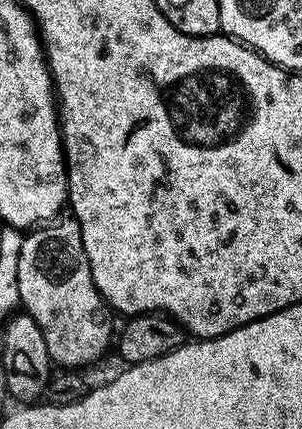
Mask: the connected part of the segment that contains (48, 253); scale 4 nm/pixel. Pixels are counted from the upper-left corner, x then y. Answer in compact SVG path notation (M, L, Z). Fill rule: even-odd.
M67 215L38 226L24 236L21 259L17 259L17 291L22 312L33 318L37 327L41 327L41 335L45 335L45 347L49 347L49 355L56 366L67 371L79 371L84 368L82 365L93 364L110 345L112 348L113 313L93 283L89 259L81 243L81 227L75 222L74 216Z

